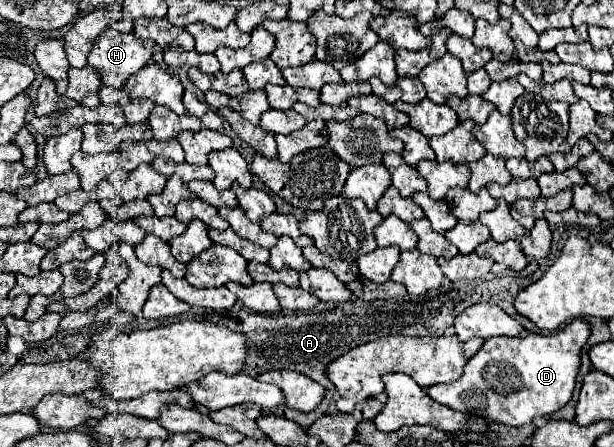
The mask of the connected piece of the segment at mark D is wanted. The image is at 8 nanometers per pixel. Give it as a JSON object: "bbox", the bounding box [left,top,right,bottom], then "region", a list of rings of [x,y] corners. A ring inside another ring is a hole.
{"bbox":[427,319,591,427],"region":[[[575,319],[563,331],[551,335],[527,333],[523,337],[487,339],[457,381],[433,385],[427,395],[465,415],[479,415],[513,427],[527,425],[537,417],[561,411],[569,403],[581,367],[581,349],[589,337],[591,325],[585,319]]]}

